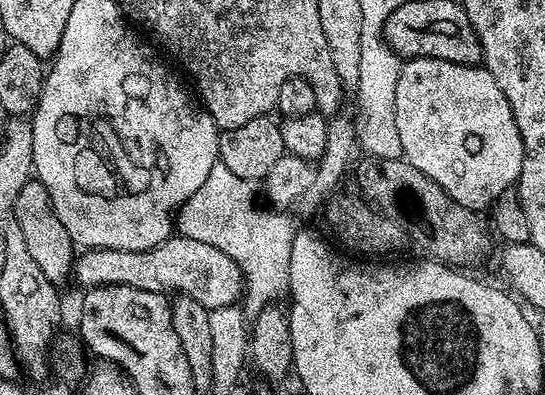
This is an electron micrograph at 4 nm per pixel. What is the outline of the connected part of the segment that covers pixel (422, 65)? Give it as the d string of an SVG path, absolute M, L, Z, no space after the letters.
M420 58L419 60L406 60L400 70L400 78L396 78L396 102L394 103L394 119L392 121L392 132L398 135L398 144L402 147L401 155L420 174L432 178L449 194L460 206L473 208L475 210L489 209L495 200L500 198L500 194L511 191L517 185L520 178L520 170L524 162L524 142L520 138L520 130L516 130L516 118L512 118L512 106L508 106L508 98L504 98L504 90L496 86L496 78L488 74L484 66L473 64L457 64L456 62L444 62L436 58Z

